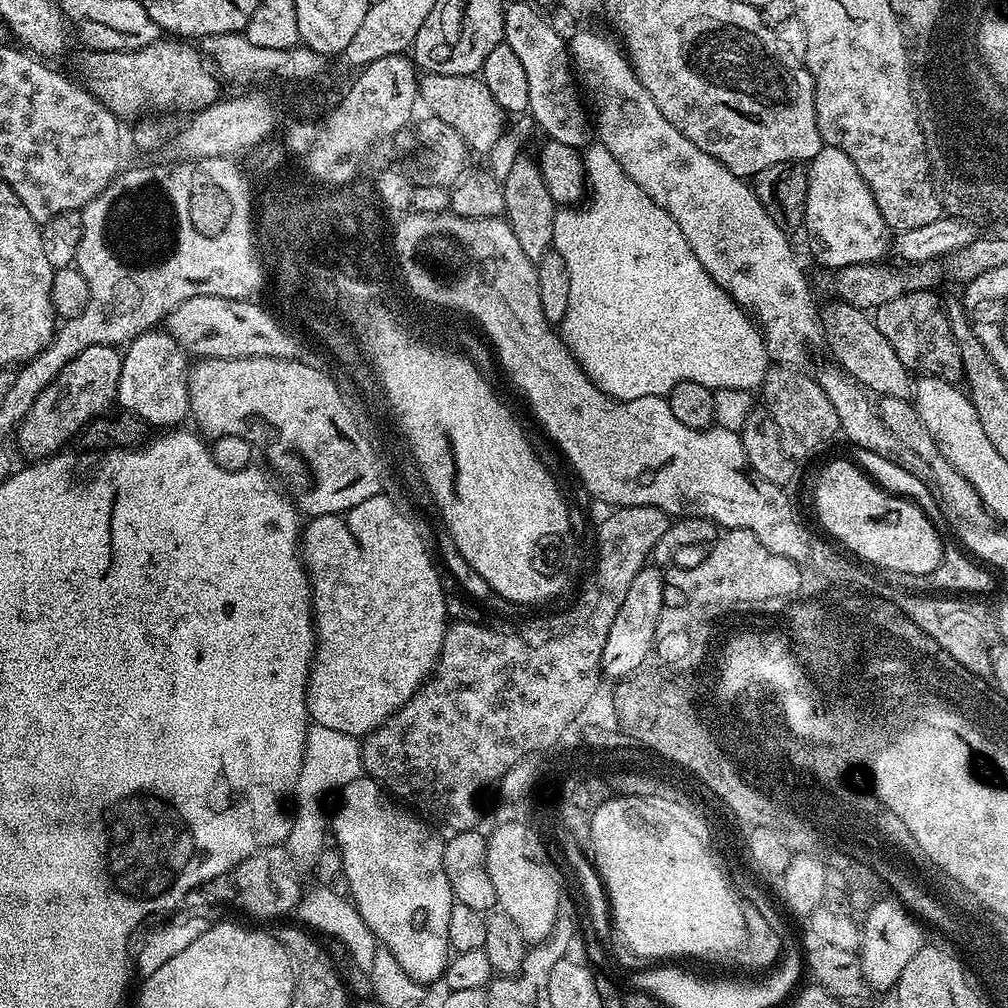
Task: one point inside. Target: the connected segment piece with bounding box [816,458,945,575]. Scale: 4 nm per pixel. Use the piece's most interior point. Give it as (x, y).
(851, 506)

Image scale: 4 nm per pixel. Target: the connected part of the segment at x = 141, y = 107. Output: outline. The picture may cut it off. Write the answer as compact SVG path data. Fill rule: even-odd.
M161 38L155 44L146 46L137 52L105 52L97 50L84 60L83 87L87 88L96 99L103 102L105 108L115 112L117 117L136 116L147 108L196 108L203 110L209 104L221 99L221 81L214 75L213 69L202 59L195 47L188 47L184 42L170 38Z

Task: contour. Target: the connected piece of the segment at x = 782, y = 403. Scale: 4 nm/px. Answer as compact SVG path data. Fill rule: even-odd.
M773 363L764 376L762 393L764 392L763 403L768 413L774 422L778 422L782 450L786 450L792 460L803 462L827 450L828 443L840 432L840 423L819 379L815 375L807 376L798 369L799 367L790 364Z

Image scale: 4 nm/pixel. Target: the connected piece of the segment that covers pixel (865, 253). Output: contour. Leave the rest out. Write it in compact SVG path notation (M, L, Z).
M821 147L819 154L807 165L808 169L808 189L806 190L806 214L804 215L803 227L809 228L816 235L816 240L825 248L826 251L821 254L820 260L826 264L831 270L839 270L846 267L847 264L874 264L885 259L884 255L890 252L890 229L883 216L878 210L878 206L874 202L874 194L870 190L870 186L866 186L866 182L862 178L862 174L858 174L858 166L854 166L854 162L842 151L841 148Z

